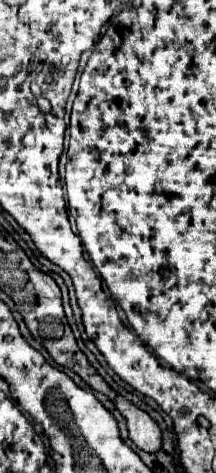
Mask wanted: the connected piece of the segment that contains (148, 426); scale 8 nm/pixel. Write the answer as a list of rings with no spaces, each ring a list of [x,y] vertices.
[[[119,395],[113,399],[113,403],[127,421],[129,439],[143,451],[151,451],[151,453],[159,451],[161,449],[159,425],[145,411],[141,411],[131,401],[127,401],[127,399],[119,397]]]

